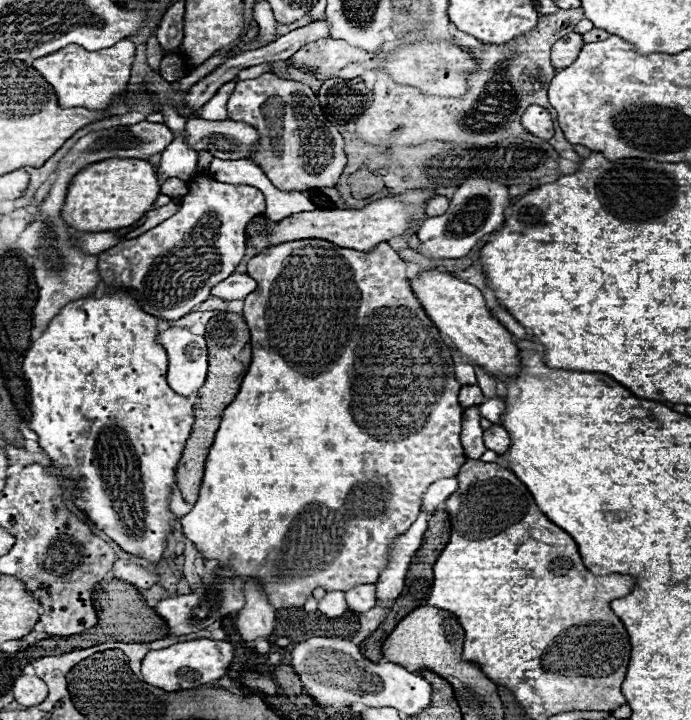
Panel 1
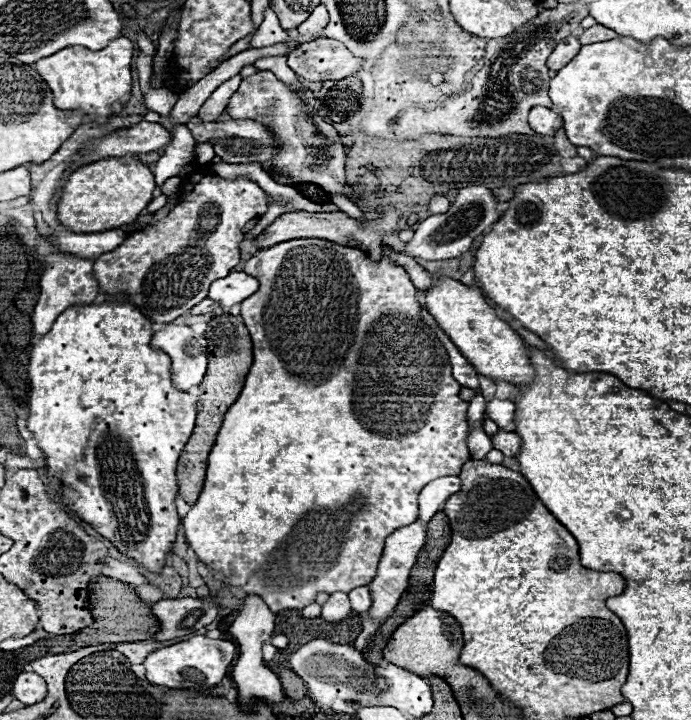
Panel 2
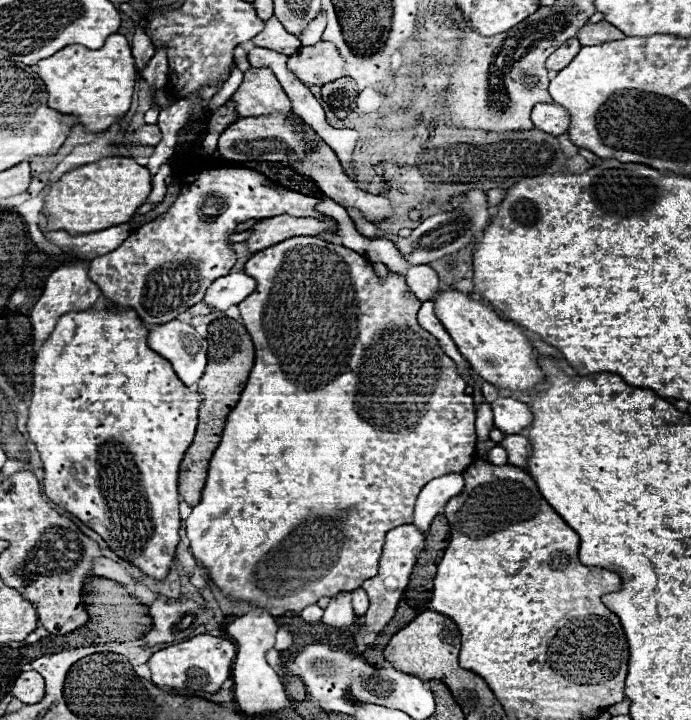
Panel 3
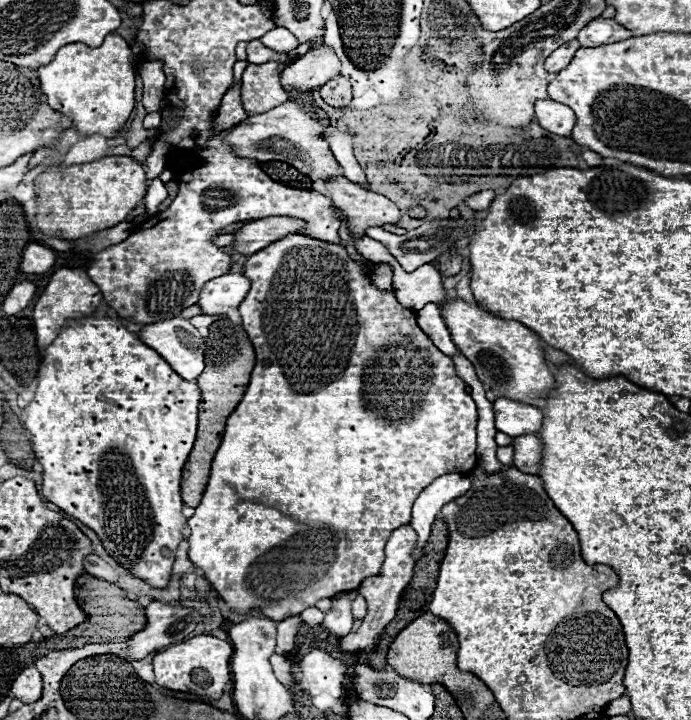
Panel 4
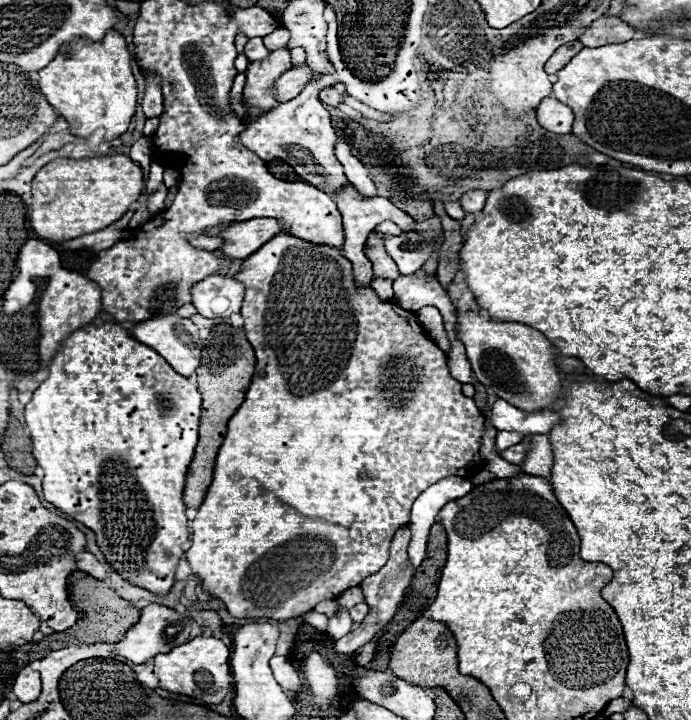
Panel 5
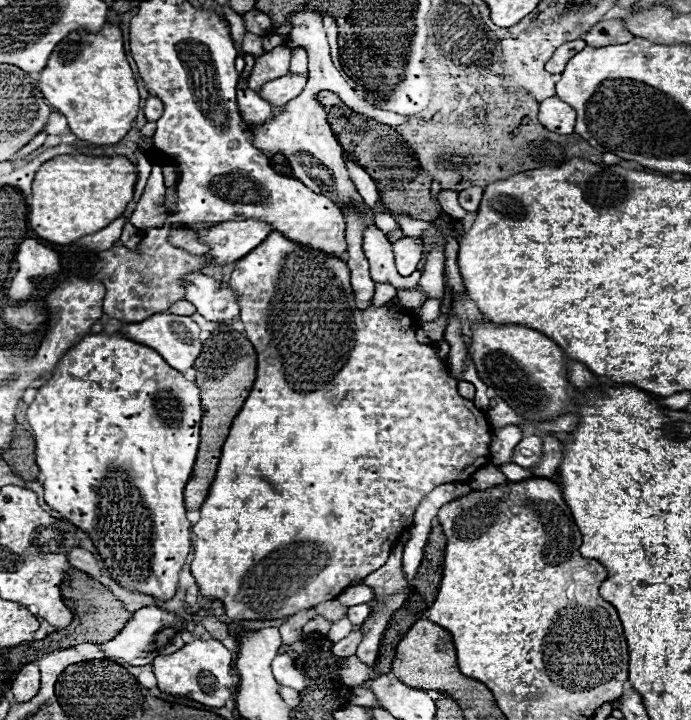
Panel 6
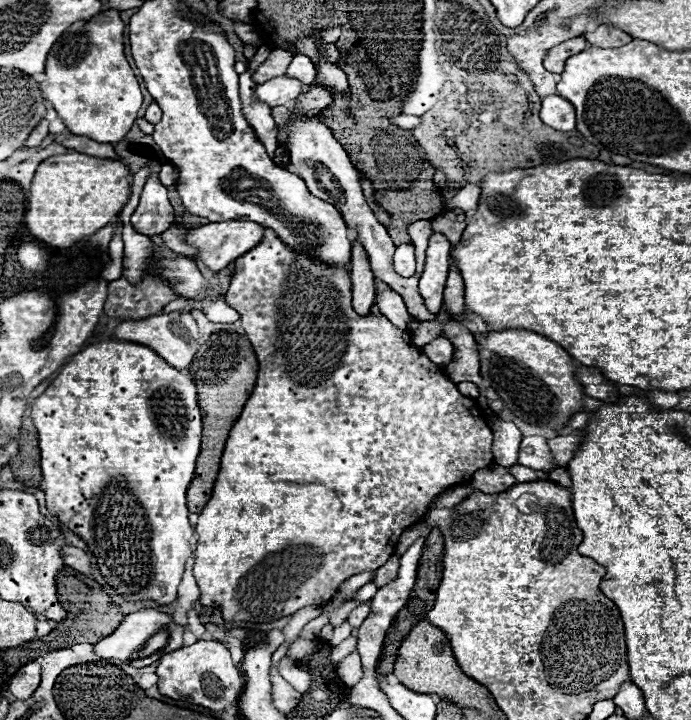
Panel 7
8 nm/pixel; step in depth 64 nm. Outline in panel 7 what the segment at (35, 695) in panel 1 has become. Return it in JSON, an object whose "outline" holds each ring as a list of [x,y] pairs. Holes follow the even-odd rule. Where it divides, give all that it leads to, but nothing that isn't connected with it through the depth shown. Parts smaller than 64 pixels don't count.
{"outline":[[[30,662],[30,664],[26,664],[26,666],[22,666],[18,672],[16,672],[16,676],[12,678],[12,682],[10,682],[10,692],[18,698],[18,700],[26,700],[26,698],[30,698],[34,692],[36,692],[36,688],[40,686],[40,666],[38,666],[38,662]]]}

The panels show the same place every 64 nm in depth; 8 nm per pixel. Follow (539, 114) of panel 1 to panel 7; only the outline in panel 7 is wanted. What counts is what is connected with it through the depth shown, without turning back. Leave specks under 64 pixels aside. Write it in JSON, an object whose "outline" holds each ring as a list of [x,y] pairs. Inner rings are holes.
{"outline":[[[560,94],[546,96],[542,100],[542,110],[540,110],[542,122],[552,126],[554,130],[560,132],[570,132],[576,128],[576,118],[574,118],[574,106],[566,102]]]}

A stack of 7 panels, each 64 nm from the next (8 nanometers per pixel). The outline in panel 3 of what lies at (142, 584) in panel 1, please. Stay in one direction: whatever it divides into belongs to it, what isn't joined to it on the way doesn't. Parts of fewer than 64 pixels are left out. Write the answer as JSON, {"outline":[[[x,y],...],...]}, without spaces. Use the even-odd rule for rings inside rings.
{"outline":[[[100,556],[94,560],[94,566],[92,566],[92,574],[98,574],[102,578],[108,578],[108,580],[116,580],[116,582],[122,582],[122,584],[128,584],[128,582],[134,582],[134,578],[122,568],[118,566],[116,562]]]}

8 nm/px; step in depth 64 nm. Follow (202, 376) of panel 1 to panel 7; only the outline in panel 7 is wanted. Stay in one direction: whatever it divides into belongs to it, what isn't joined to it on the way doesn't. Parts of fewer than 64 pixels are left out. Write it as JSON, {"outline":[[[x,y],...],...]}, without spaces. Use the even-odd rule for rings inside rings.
{"outline":[[[170,312],[170,314],[156,314],[144,320],[126,320],[122,322],[112,334],[110,340],[122,340],[122,342],[134,342],[148,346],[154,350],[160,358],[164,358],[174,368],[184,368],[192,362],[196,350],[198,350],[198,326],[190,312]]]}

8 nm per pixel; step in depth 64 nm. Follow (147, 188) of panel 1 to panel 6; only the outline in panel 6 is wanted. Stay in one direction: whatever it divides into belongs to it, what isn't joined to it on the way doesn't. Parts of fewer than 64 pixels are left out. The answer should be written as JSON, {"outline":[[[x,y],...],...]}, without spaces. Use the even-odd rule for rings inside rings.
{"outline":[[[62,154],[40,166],[32,184],[28,222],[36,236],[52,244],[70,244],[94,234],[120,218],[134,196],[136,166],[122,156],[102,158],[86,154]]]}

